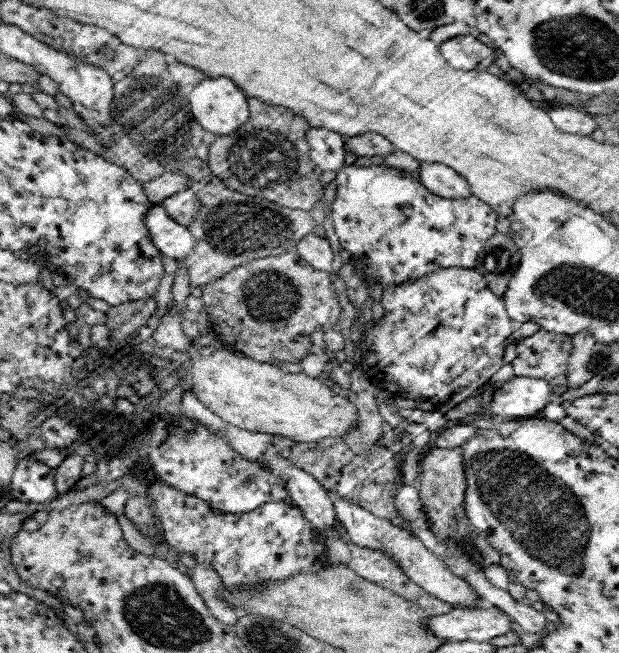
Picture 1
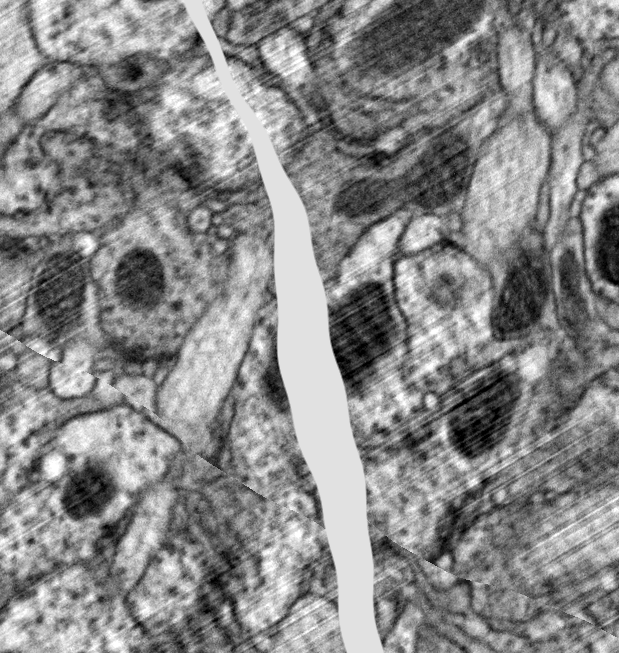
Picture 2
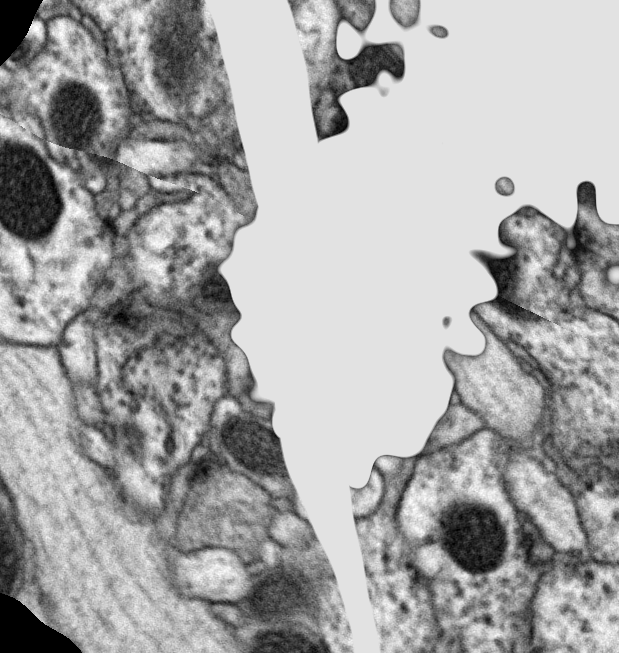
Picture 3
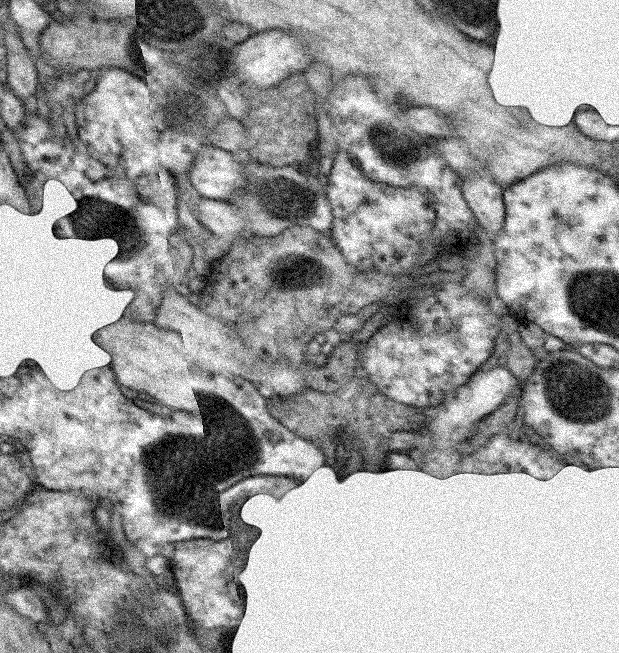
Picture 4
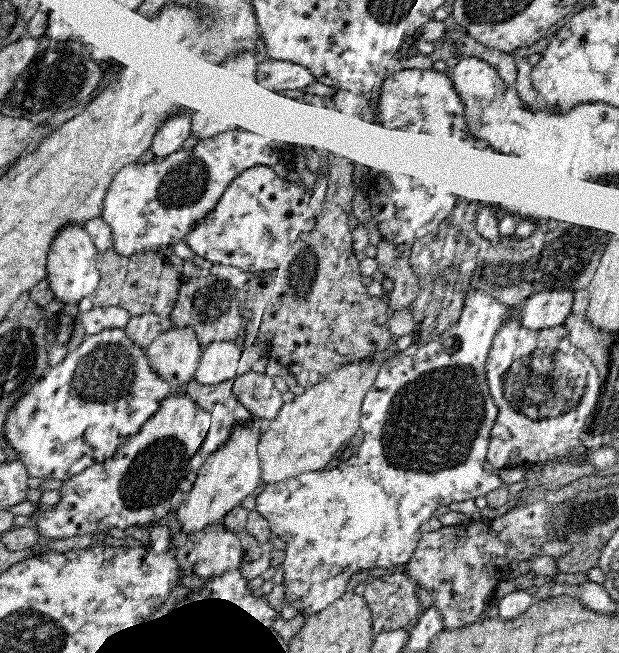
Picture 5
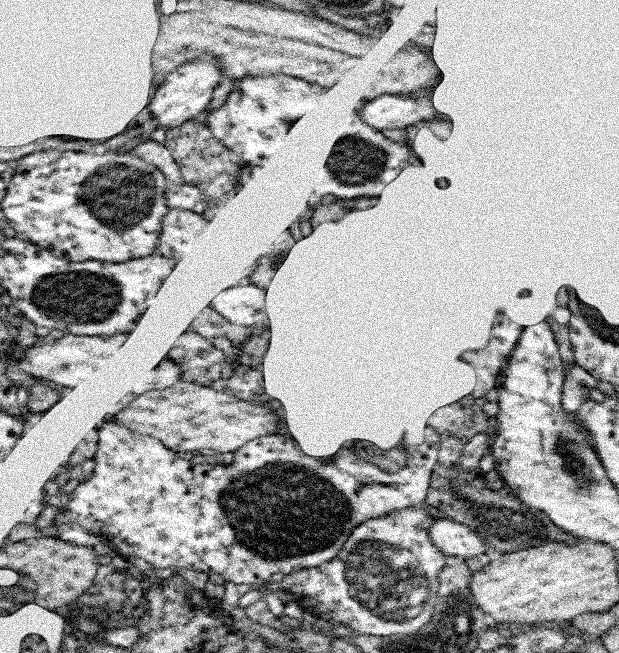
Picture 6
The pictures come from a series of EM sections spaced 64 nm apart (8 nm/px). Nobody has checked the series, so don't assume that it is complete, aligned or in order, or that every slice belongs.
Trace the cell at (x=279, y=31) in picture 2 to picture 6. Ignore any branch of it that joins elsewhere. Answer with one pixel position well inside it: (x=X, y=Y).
(x=550, y=462)

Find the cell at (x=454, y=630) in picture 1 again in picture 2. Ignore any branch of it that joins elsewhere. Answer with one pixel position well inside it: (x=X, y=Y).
(x=517, y=59)

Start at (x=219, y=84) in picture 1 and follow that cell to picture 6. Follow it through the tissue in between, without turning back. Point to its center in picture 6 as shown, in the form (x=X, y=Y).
(x=187, y=92)

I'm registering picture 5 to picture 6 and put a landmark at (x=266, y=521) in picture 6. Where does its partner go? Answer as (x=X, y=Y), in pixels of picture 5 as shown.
(x=431, y=444)

